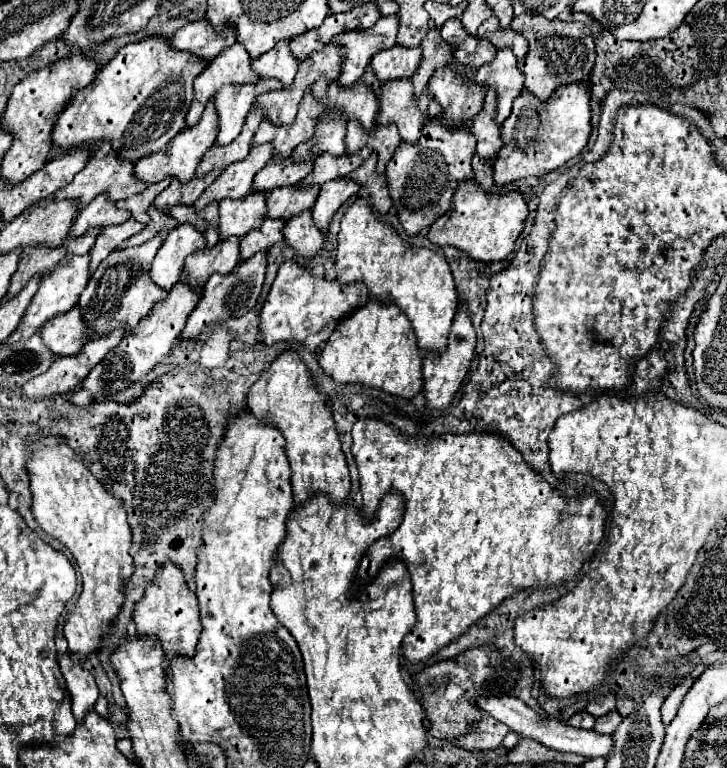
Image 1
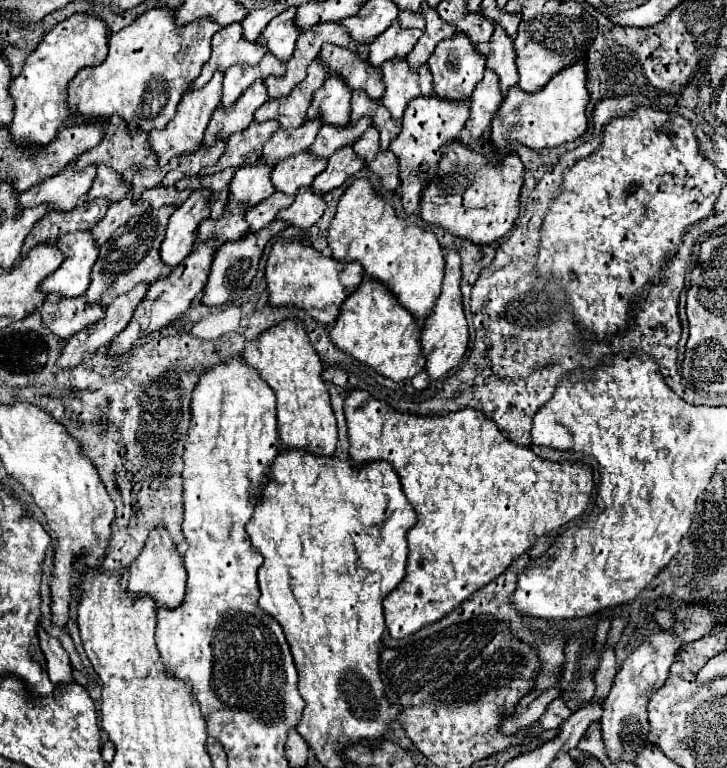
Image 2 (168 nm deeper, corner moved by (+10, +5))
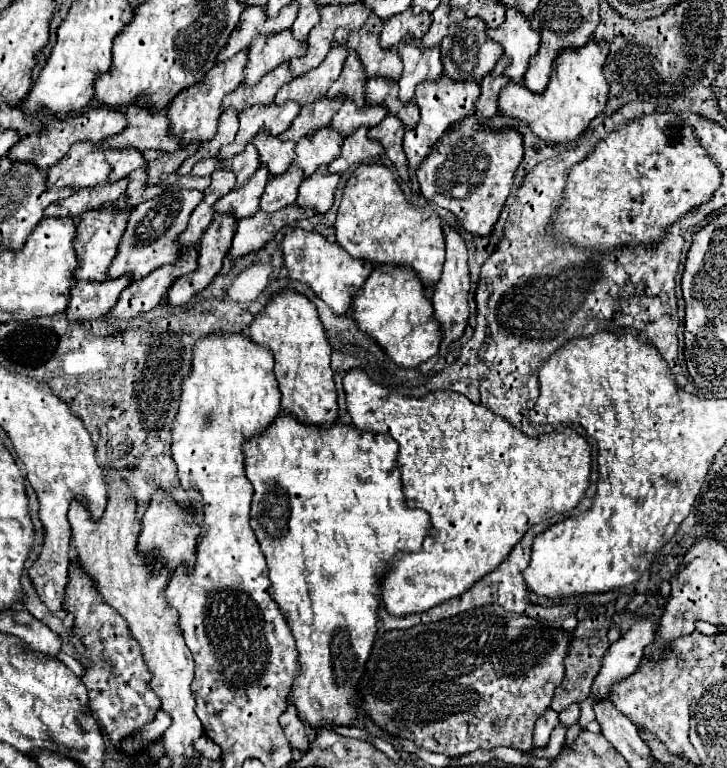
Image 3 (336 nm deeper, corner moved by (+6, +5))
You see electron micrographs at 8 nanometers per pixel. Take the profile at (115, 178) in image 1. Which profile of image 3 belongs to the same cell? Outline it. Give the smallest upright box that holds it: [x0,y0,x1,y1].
[98,102,180,152]

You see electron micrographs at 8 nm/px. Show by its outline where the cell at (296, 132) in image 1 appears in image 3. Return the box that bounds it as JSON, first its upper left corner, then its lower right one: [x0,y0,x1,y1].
[274,44,348,106]

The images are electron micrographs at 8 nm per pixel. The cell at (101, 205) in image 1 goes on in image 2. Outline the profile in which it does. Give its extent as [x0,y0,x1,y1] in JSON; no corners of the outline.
[86,166,128,202]

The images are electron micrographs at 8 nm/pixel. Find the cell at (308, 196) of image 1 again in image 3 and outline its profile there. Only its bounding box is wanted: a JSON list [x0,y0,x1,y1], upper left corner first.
[292,130,342,176]

